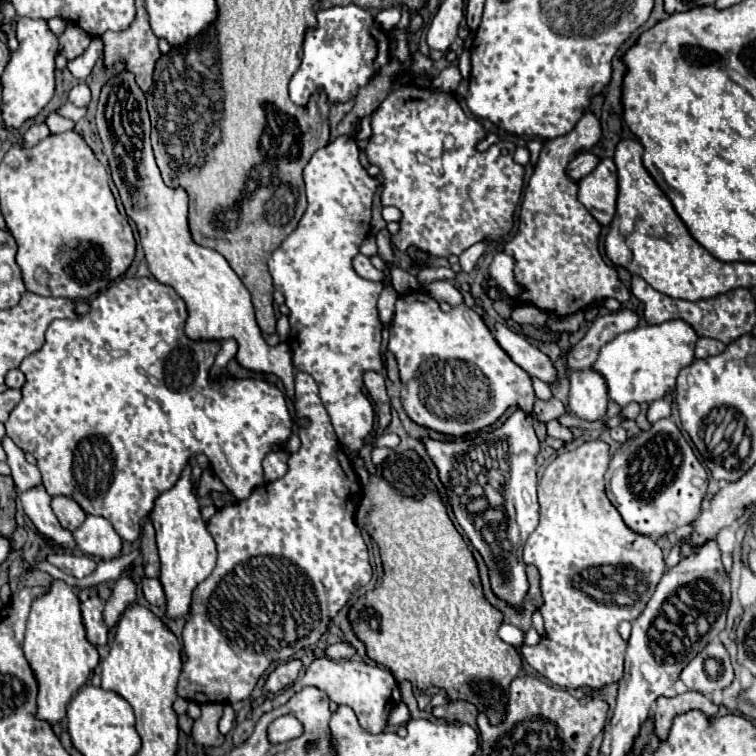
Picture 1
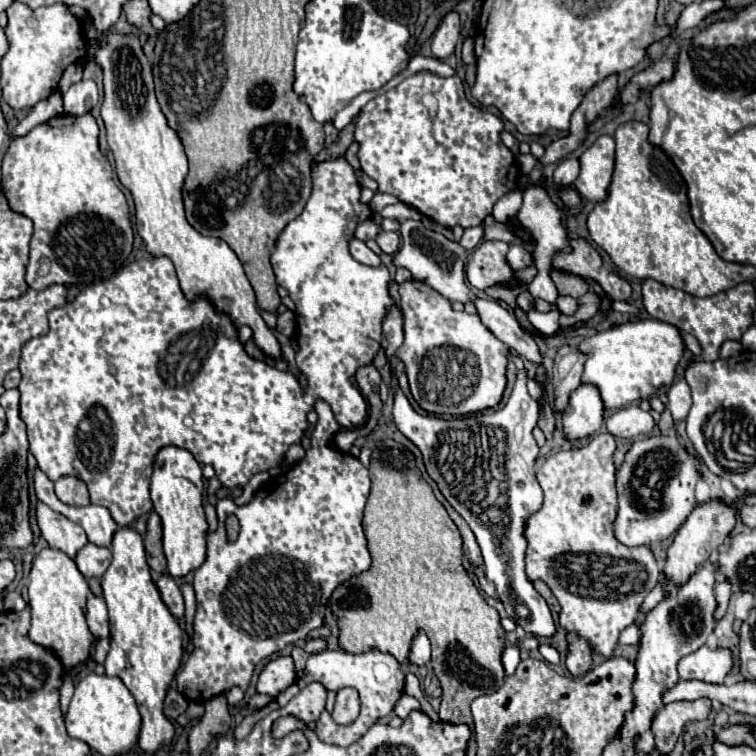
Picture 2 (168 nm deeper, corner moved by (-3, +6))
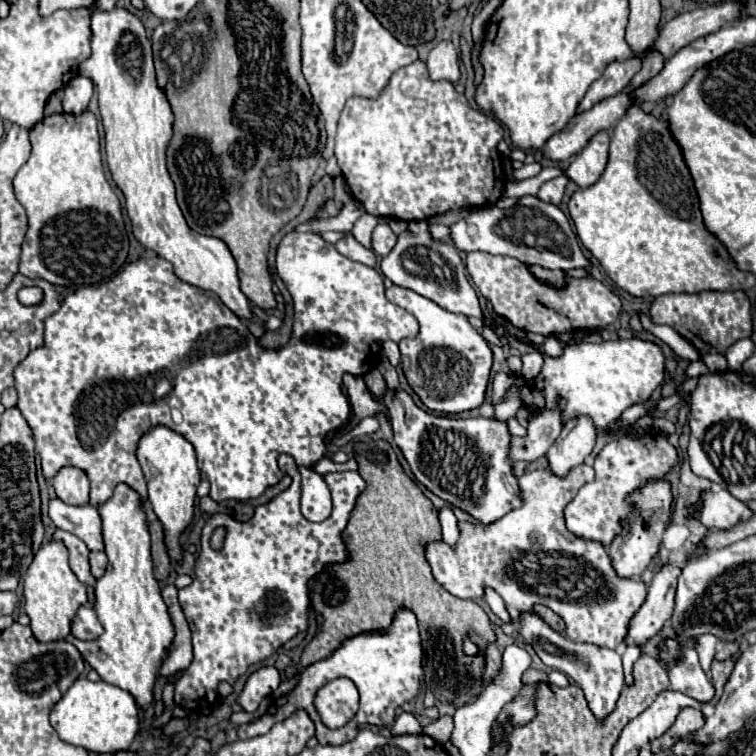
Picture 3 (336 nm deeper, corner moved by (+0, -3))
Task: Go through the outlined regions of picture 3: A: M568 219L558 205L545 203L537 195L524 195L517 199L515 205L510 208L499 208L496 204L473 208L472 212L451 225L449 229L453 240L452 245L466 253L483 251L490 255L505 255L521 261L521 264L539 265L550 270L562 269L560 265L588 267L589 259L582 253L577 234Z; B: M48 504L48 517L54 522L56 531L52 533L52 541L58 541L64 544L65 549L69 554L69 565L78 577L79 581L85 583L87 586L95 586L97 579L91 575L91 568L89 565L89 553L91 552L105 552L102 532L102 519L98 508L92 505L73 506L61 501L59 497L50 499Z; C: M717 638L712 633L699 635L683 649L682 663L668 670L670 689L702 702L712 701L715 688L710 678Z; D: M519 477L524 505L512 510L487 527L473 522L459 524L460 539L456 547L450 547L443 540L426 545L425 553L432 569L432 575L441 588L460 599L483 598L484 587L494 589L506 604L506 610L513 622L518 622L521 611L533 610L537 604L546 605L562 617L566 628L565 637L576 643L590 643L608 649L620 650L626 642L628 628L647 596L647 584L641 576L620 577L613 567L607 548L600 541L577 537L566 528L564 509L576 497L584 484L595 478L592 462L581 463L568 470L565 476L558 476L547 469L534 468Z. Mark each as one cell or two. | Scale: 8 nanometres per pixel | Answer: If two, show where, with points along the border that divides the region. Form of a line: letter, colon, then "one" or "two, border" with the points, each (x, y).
A: one
B: two, border (56, 528), (73, 532), (90, 552)
C: two, border (693, 644), (698, 656), (699, 665), (708, 674)
D: one

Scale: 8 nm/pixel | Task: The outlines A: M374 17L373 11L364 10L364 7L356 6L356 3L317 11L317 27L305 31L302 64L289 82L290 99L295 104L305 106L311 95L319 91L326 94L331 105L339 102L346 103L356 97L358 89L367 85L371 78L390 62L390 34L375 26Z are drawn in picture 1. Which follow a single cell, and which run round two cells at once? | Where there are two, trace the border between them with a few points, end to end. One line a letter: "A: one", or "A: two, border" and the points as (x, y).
A: one

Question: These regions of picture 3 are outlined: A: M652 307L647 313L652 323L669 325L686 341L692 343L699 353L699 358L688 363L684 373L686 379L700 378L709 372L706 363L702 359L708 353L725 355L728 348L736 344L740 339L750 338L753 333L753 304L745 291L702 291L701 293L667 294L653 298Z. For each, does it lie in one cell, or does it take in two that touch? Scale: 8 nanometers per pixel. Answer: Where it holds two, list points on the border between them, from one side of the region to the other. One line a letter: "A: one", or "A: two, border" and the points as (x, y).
A: one

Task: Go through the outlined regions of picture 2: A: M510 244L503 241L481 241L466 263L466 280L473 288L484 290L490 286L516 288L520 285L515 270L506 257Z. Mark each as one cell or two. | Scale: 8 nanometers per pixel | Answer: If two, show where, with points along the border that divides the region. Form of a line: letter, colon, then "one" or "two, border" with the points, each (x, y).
A: one

